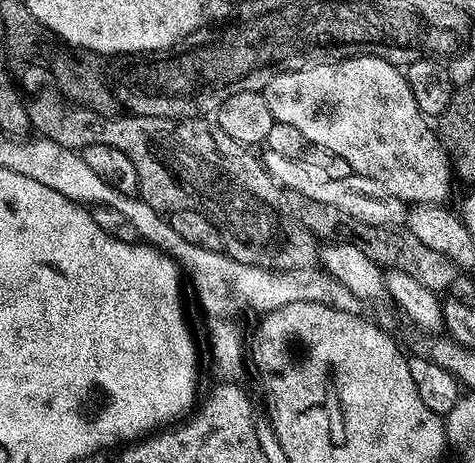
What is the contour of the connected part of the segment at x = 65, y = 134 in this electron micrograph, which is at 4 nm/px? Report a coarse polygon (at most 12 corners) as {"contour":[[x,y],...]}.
{"contour":[[43,93],[38,136],[125,151],[141,200],[200,212],[223,252],[285,273],[320,260],[281,190],[214,120],[113,117]]}

